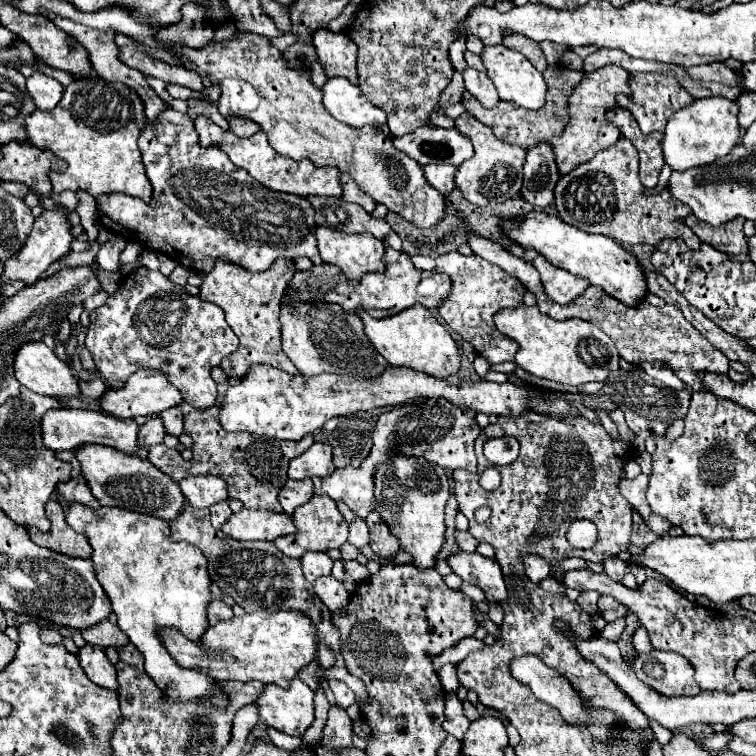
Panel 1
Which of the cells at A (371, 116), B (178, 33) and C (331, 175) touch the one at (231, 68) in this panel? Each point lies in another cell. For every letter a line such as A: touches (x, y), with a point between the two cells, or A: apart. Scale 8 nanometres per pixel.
A: touches (340, 121)
B: touches (190, 47)
C: touches (294, 159)

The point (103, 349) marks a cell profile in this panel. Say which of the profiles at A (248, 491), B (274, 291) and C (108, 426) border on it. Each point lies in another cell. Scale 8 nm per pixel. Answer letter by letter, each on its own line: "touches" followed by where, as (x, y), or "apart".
A: touches (205, 408)
B: touches (226, 322)
C: apart

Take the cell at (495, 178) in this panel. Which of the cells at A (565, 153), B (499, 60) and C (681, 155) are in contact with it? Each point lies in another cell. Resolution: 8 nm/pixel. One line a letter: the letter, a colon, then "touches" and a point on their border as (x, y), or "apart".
A: apart
B: apart
C: apart

